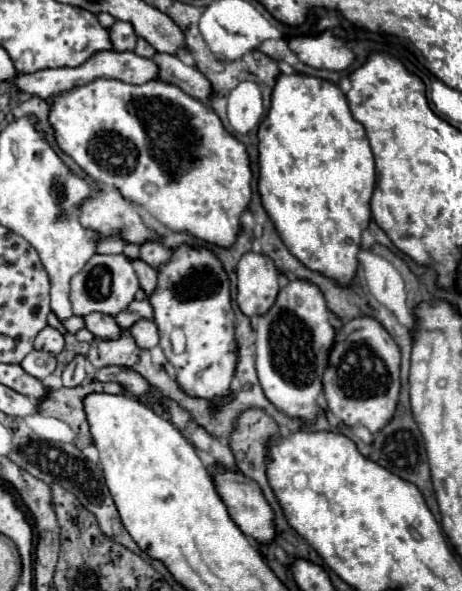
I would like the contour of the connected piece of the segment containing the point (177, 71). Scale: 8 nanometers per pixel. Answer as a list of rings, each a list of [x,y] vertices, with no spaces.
[[[155,53],[153,61],[159,67],[157,77],[161,81],[171,83],[179,87],[183,93],[207,103],[207,91],[211,91],[211,83],[207,83],[207,79],[203,79],[203,75],[195,71],[195,67],[181,63],[175,55],[163,55],[163,53]]]

